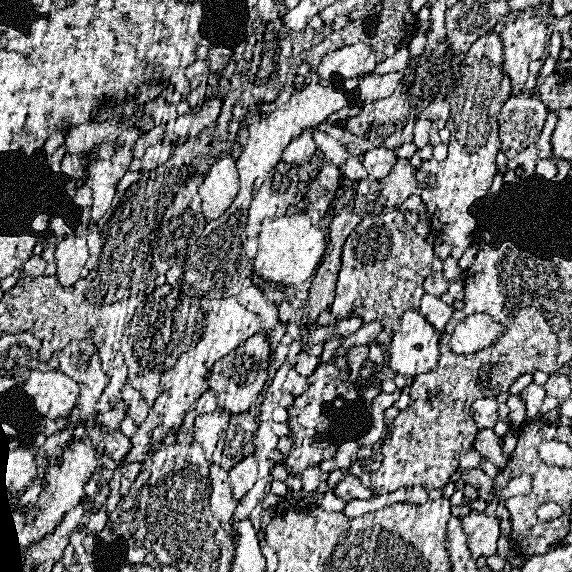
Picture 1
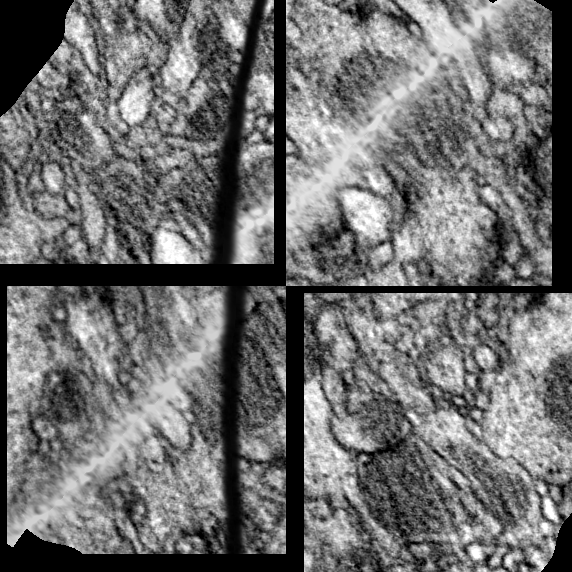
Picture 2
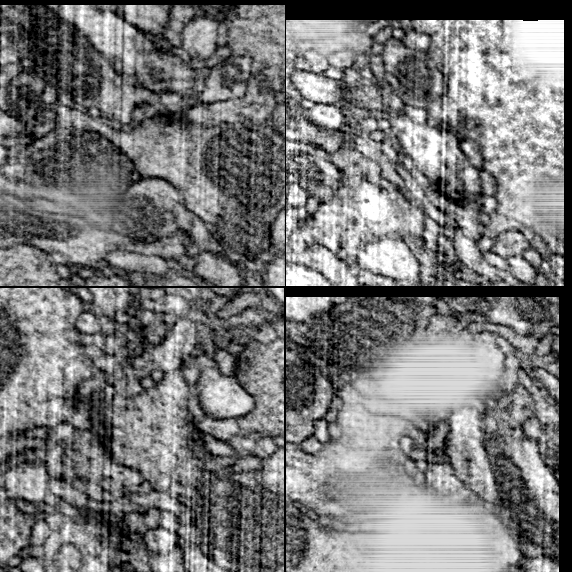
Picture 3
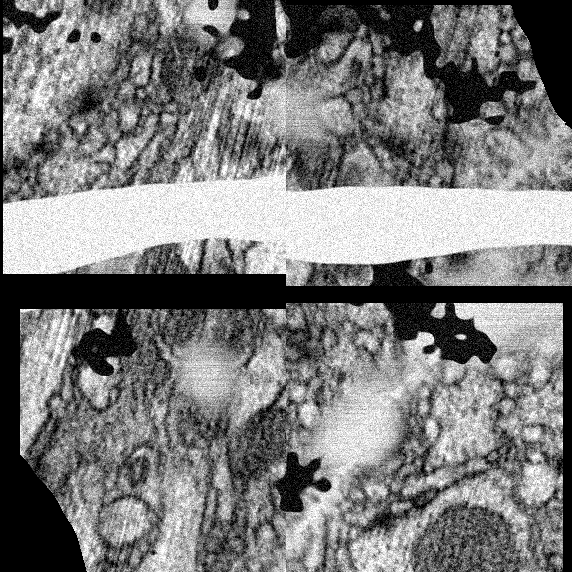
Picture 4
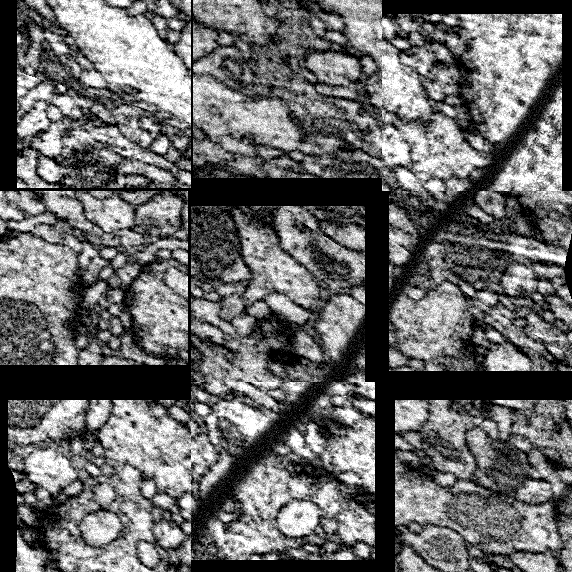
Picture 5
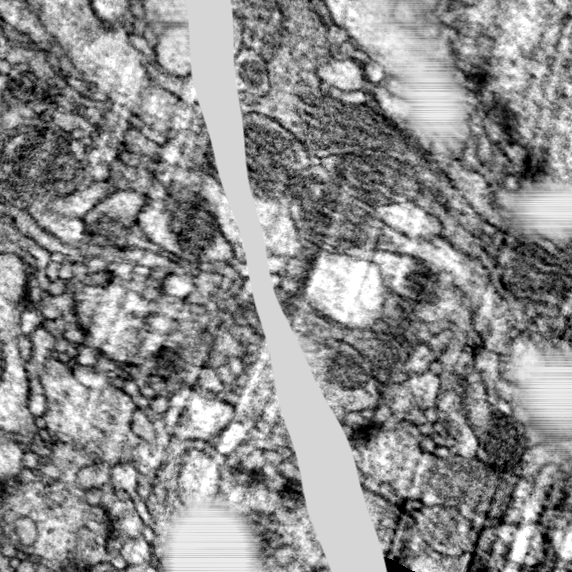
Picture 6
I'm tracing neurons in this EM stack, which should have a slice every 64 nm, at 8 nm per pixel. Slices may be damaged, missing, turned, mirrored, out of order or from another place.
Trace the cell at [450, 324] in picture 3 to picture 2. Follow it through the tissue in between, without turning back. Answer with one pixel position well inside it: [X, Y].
[179, 157]

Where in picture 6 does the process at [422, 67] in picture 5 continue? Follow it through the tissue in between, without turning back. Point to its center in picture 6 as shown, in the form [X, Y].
[433, 31]

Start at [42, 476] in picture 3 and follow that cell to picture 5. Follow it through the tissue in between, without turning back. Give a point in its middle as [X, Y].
[48, 469]

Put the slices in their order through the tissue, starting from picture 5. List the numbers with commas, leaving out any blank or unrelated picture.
5, 4, 6, 1, 2, 3

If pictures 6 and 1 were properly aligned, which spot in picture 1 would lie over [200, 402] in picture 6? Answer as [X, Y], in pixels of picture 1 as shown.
[404, 346]

